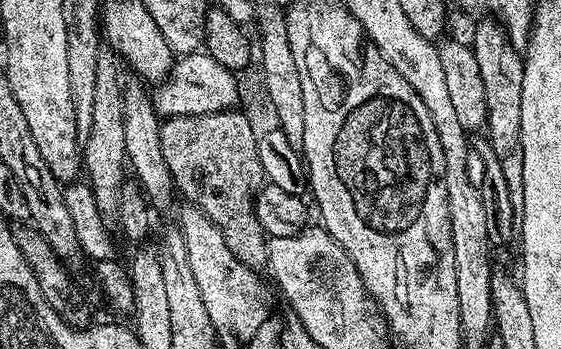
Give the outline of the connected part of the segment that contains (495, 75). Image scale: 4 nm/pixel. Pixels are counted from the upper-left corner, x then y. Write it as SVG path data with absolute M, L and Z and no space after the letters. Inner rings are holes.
M497 19L482 20L474 28L474 40L472 47L476 54L476 66L480 66L480 82L484 86L484 102L486 103L486 122L484 125L485 139L492 146L492 154L496 154L496 162L500 162L500 171L504 173L504 179L508 181L508 198L512 200L512 206L521 210L524 206L524 146L520 134L520 94L524 82L524 70L522 69L523 55L510 43L509 36Z

